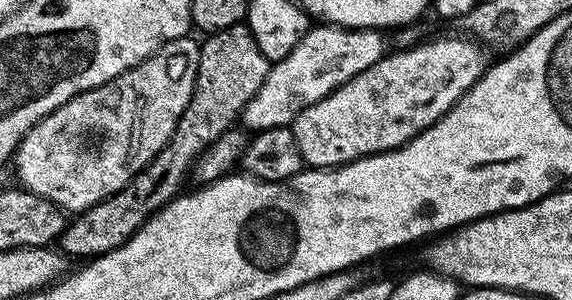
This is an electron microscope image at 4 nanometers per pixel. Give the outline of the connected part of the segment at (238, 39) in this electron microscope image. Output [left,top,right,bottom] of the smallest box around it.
[58,24,270,261]

